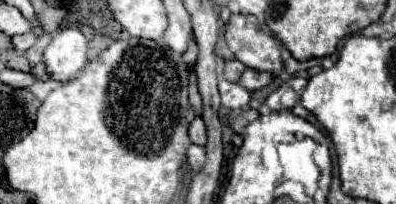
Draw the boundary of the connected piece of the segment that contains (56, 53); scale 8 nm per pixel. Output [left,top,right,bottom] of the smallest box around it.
[44,28,88,82]

